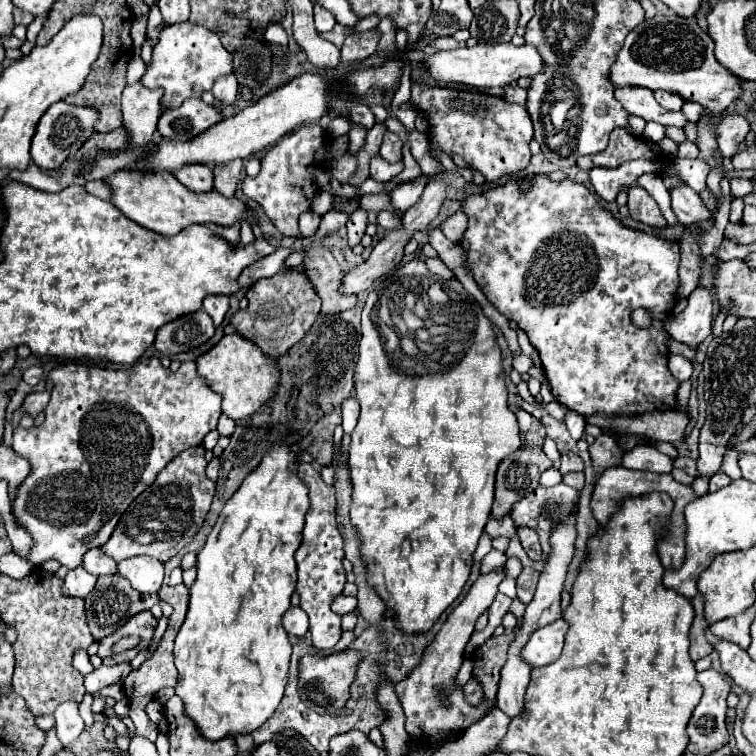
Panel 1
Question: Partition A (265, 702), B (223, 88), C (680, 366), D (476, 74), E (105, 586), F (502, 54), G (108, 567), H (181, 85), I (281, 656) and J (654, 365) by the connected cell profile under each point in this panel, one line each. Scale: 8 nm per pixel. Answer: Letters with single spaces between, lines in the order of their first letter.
A I
B
C
D F
E
G
H
J

